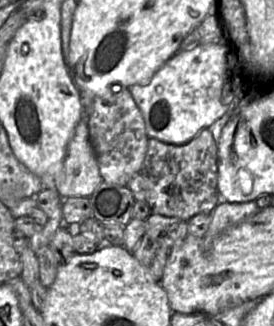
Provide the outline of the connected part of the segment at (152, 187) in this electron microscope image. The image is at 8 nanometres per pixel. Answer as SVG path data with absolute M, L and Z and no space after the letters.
M209 129L185 144L175 145L149 137L140 173L147 183L147 202L152 213L184 221L199 213L212 213L220 203L218 192L218 140Z

